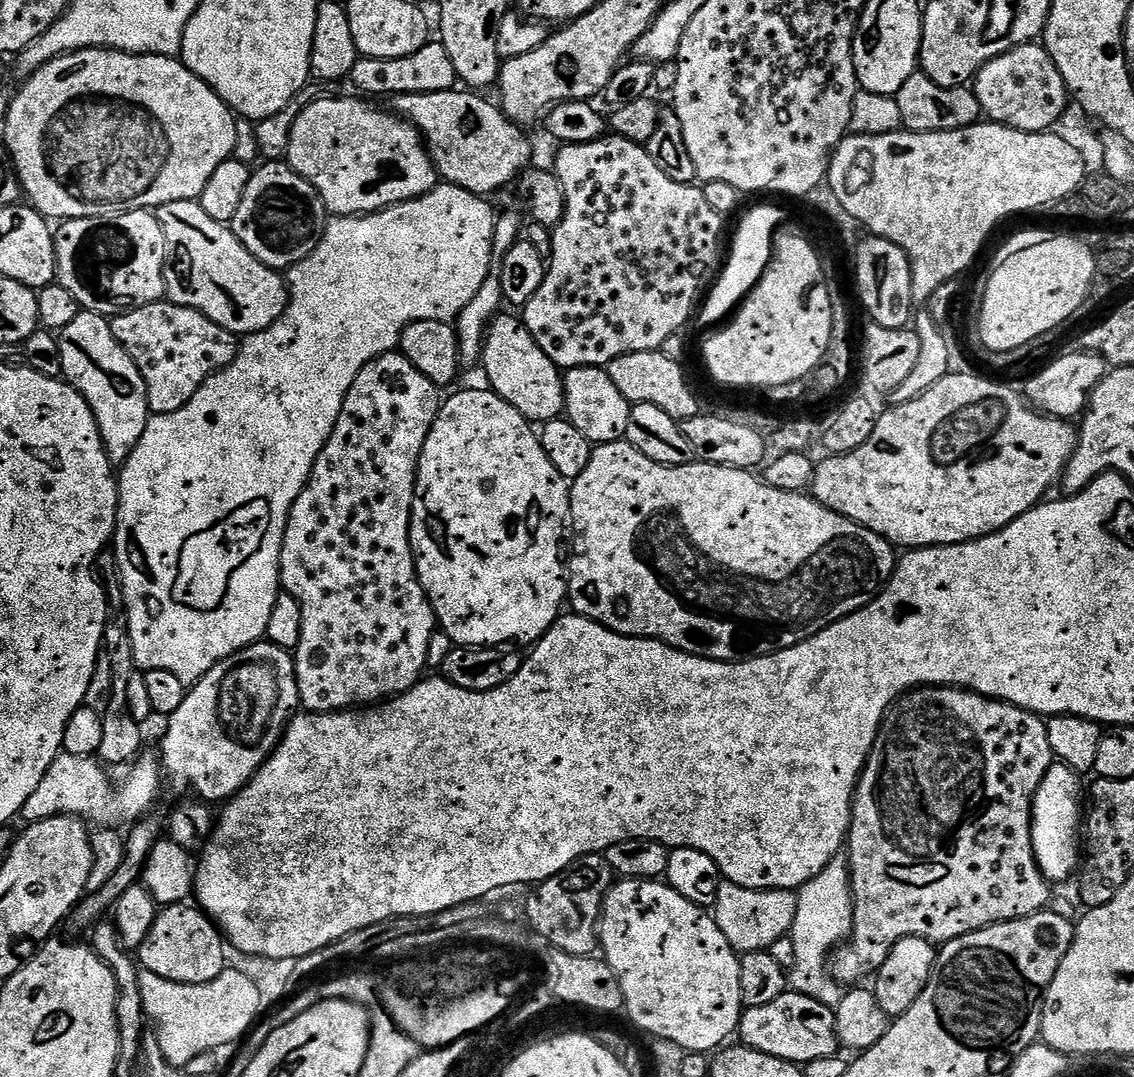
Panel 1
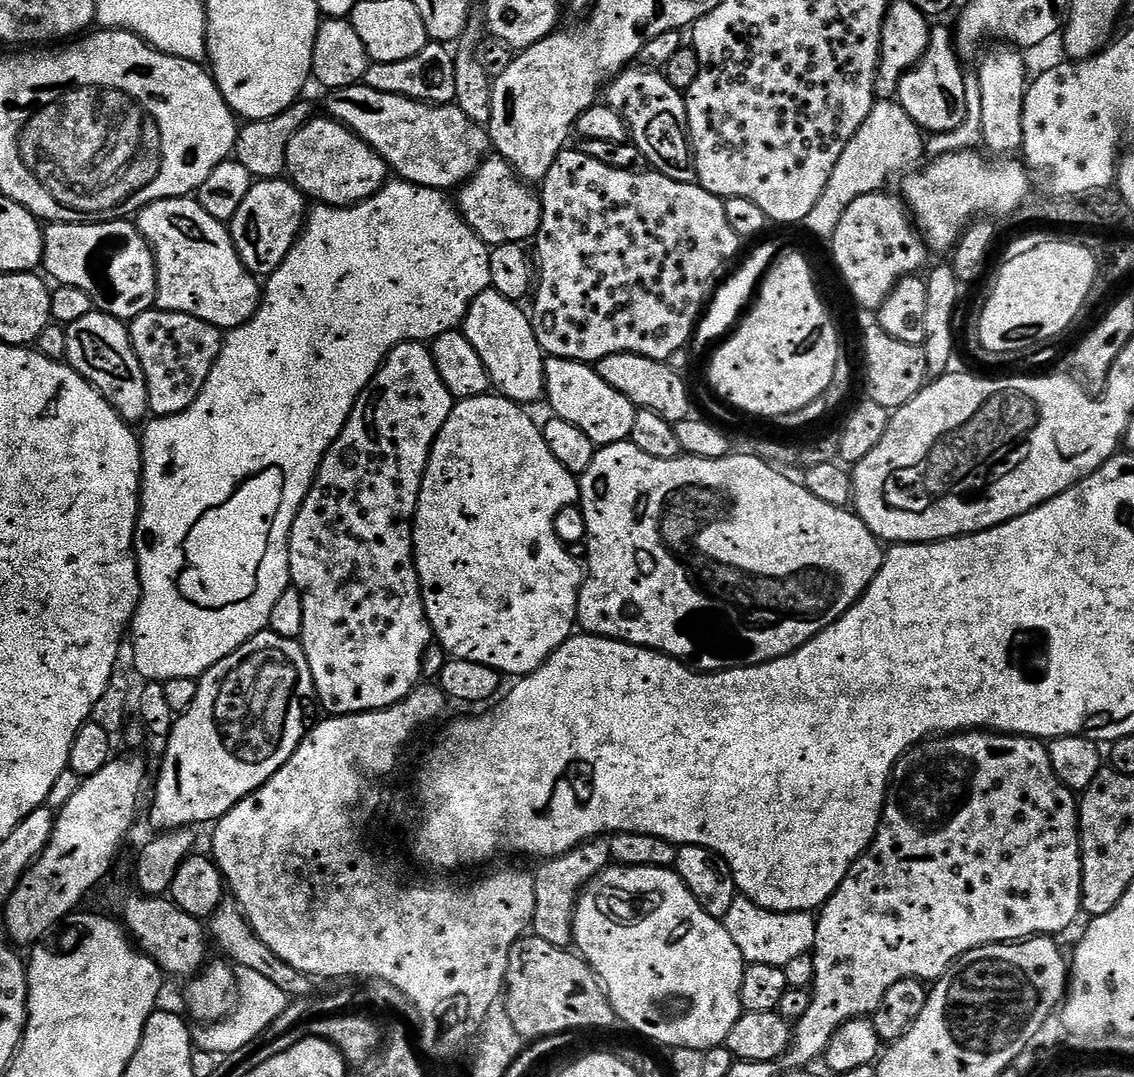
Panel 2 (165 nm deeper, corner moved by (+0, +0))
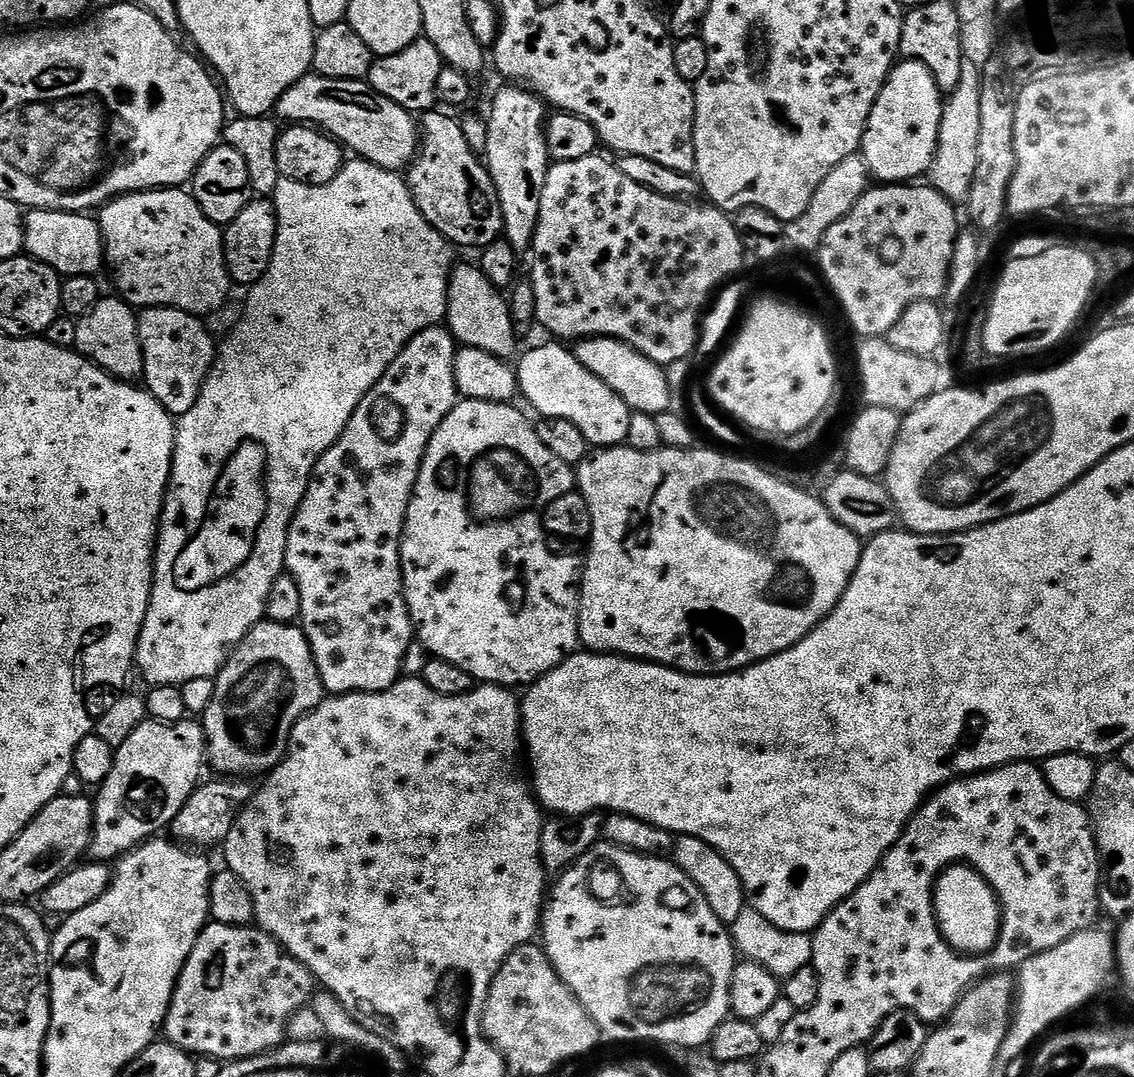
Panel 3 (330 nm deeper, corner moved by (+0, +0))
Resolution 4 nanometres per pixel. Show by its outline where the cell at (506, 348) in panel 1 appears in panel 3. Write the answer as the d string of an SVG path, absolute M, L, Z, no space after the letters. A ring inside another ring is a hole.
M459 264L451 269L448 280L448 331L465 348L486 350L486 354L511 361L517 355L516 328L512 325L512 312L508 309L507 302L500 297L503 296L501 289L495 288L479 267Z

